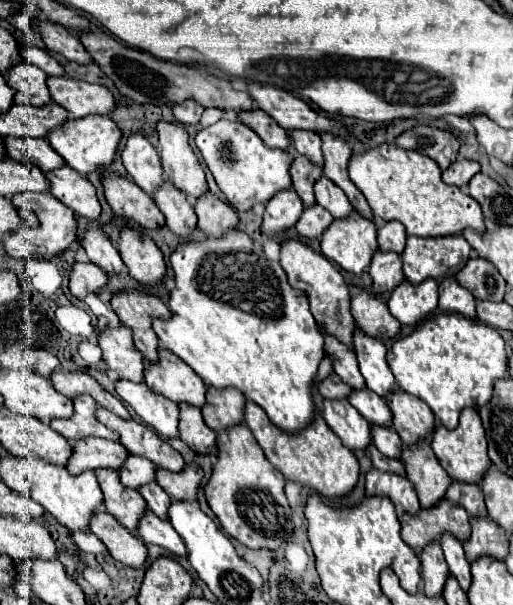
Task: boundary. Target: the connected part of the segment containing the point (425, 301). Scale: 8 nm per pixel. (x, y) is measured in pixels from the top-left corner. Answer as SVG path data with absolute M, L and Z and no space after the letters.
M428 279L428 283L420 283L420 287L412 287L412 283L402 281L388 299L390 313L402 325L418 325L426 315L430 315L438 305L438 283L436 279Z

